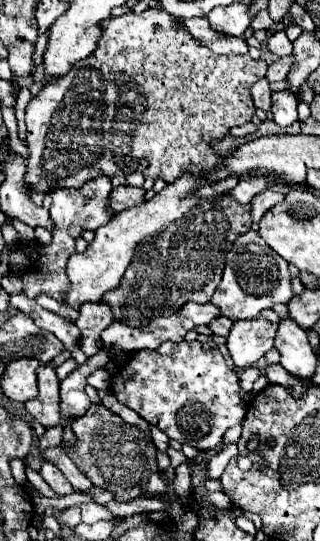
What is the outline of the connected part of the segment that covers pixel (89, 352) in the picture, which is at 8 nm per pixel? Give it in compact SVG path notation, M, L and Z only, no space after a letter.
M83 304L79 312L81 314L75 320L75 326L81 330L79 348L89 358L101 350L101 332L113 322L113 312L107 304Z

